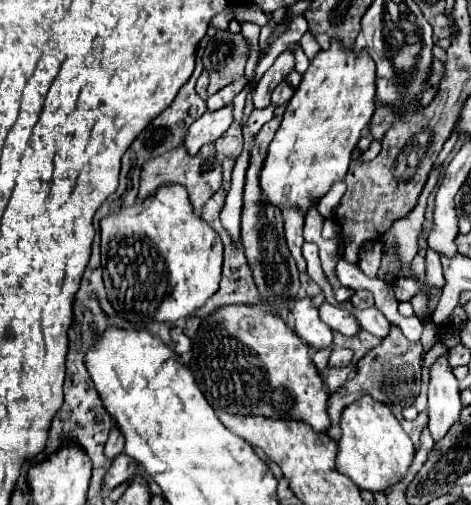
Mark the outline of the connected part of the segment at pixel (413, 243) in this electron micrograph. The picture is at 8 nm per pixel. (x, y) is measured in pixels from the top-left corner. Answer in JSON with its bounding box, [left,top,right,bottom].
[383,193,429,265]

